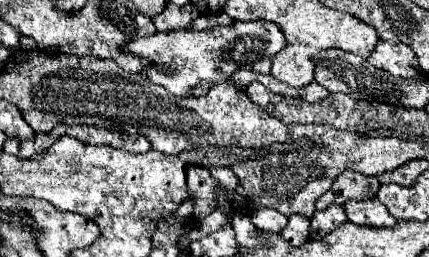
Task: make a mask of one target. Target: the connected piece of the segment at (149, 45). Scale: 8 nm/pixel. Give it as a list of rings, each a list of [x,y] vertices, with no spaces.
[[[253,20],[253,22],[233,22],[231,26],[219,26],[213,30],[171,30],[157,32],[153,36],[143,36],[129,44],[129,52],[141,54],[149,58],[153,66],[145,70],[145,74],[165,86],[175,96],[185,96],[189,90],[205,80],[211,84],[221,84],[229,80],[229,74],[237,68],[249,68],[263,74],[269,74],[271,60],[287,46],[287,40],[279,26],[269,20]]]

